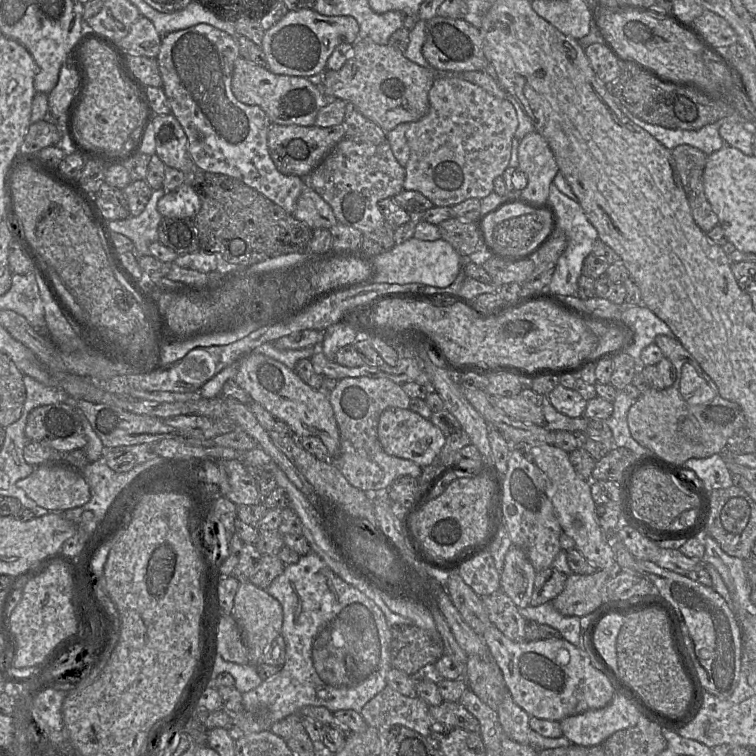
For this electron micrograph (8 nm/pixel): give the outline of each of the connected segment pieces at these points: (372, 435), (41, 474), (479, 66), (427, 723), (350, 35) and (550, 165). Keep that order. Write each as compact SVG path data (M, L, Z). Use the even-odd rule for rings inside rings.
M342 378L328 394L339 429L339 453L332 461L354 487L364 492L385 492L401 476L418 479L422 467L411 460L388 455L378 440L378 421L387 408L409 409L411 398L401 385L387 378Z
M48 463L17 481L17 487L37 505L50 512L63 512L86 504L90 487L81 472L63 463Z
M436 15L426 21L426 39L422 54L437 73L461 74L469 71L483 71L490 64L482 49L480 30L464 19L445 18Z
M386 685L383 690L367 702L361 716L368 726L400 725L424 737L431 734L430 706L419 697L407 697Z
M313 9L288 13L264 32L261 49L267 69L274 74L310 77L326 70L327 60L340 44L354 44L358 40L359 24L352 16L324 16Z
M537 131L528 133L520 141L517 169L527 177L521 199L532 207L547 208L550 185L559 168L549 144Z

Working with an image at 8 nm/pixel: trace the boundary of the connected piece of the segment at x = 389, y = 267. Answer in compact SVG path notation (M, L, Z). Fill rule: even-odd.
M415 237L402 244L395 245L391 250L381 253L370 260L373 268L371 279L366 283L388 283L388 284L410 284L417 283L432 287L445 288L450 286L463 269L464 260L474 260L476 258L463 258L444 239L435 241L423 241Z

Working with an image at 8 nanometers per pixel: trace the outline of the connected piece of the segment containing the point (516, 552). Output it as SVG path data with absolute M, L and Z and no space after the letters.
M513 545L505 555L504 567L500 572L500 590L518 608L526 608L530 604L536 574L526 554Z

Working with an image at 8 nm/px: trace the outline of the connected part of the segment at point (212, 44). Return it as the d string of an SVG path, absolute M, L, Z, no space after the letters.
M198 24L163 36L156 62L170 113L184 130L196 168L236 178L293 215L297 199L304 189L304 178L286 176L276 169L267 146L267 134L272 123L260 107L243 104L233 95L231 77L238 57L236 39L208 24Z

